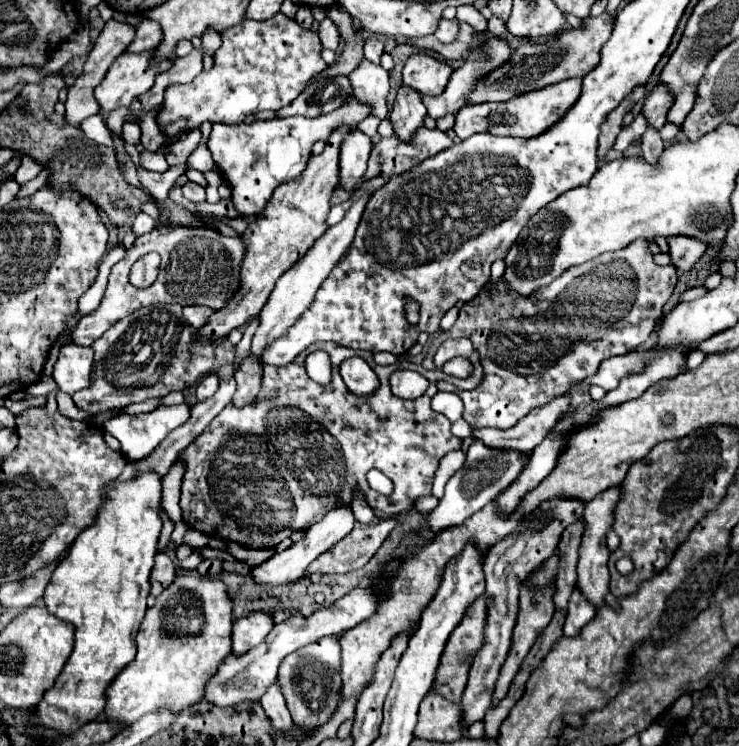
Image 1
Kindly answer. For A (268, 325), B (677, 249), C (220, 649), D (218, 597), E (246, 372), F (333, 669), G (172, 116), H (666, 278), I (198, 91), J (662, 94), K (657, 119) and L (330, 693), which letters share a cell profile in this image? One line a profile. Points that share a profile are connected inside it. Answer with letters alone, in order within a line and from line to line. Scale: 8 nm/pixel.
A
B
C D
E
F L
G I
H
J K

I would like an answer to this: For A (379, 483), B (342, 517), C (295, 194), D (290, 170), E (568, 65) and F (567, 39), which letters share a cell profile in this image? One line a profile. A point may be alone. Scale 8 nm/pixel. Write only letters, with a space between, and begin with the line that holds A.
A
B
C
D
E F

